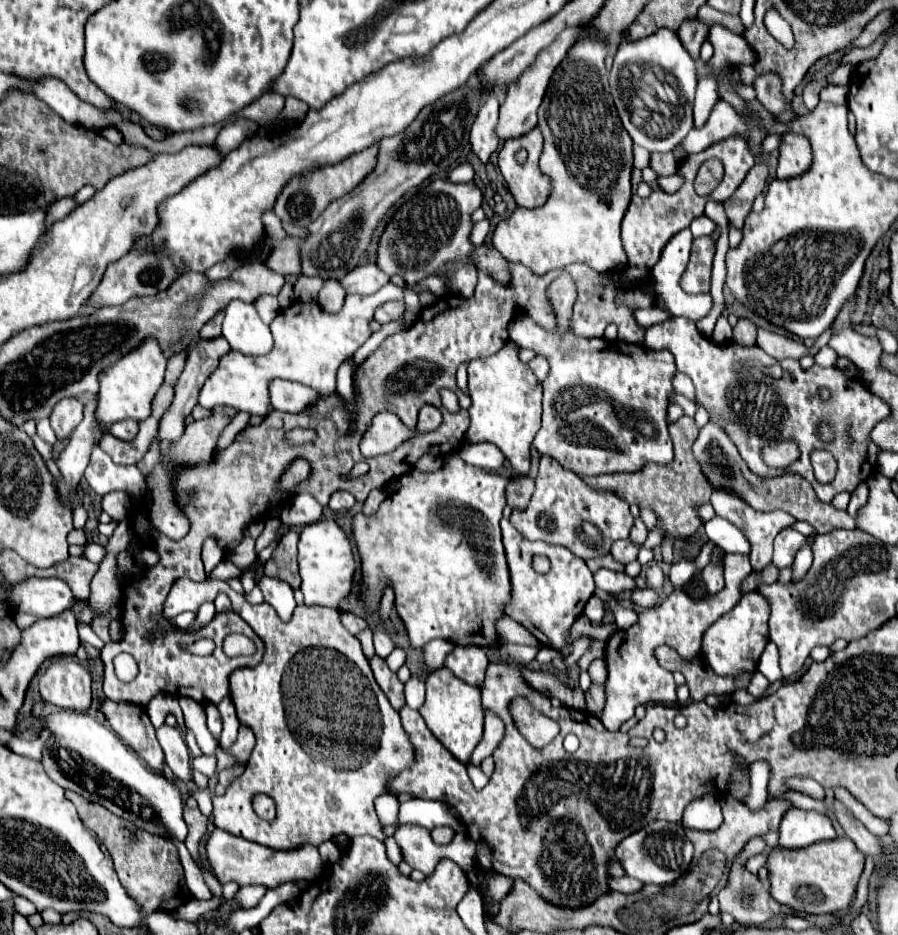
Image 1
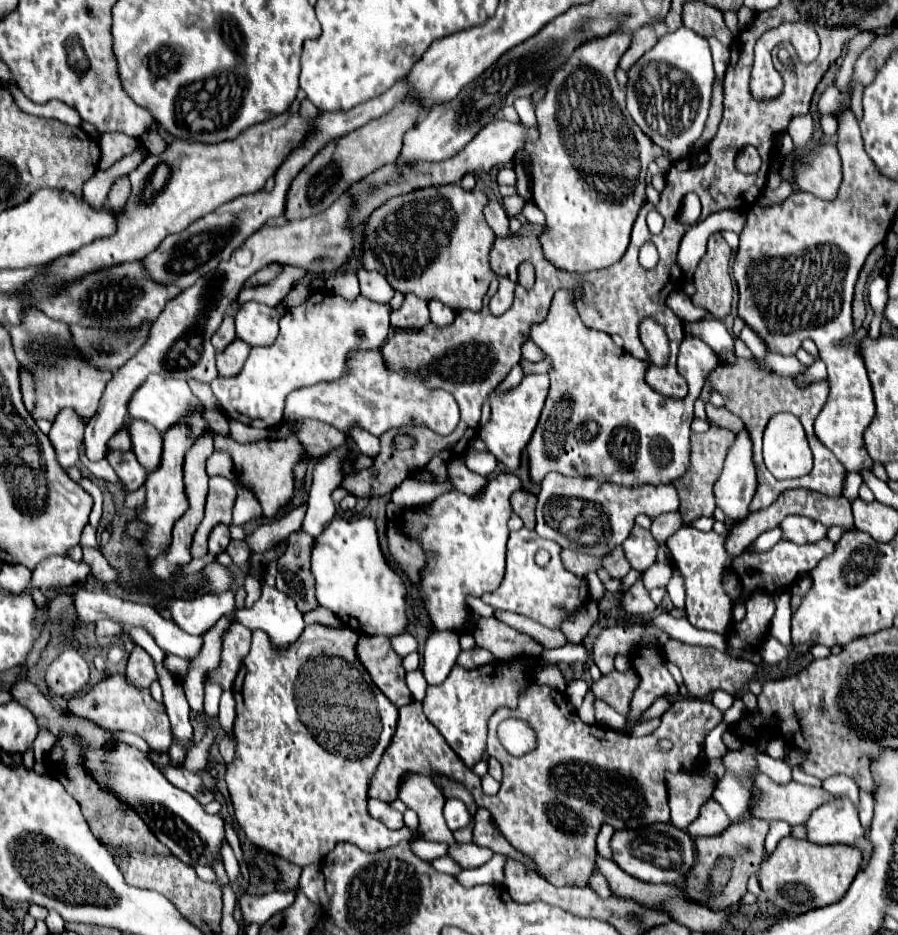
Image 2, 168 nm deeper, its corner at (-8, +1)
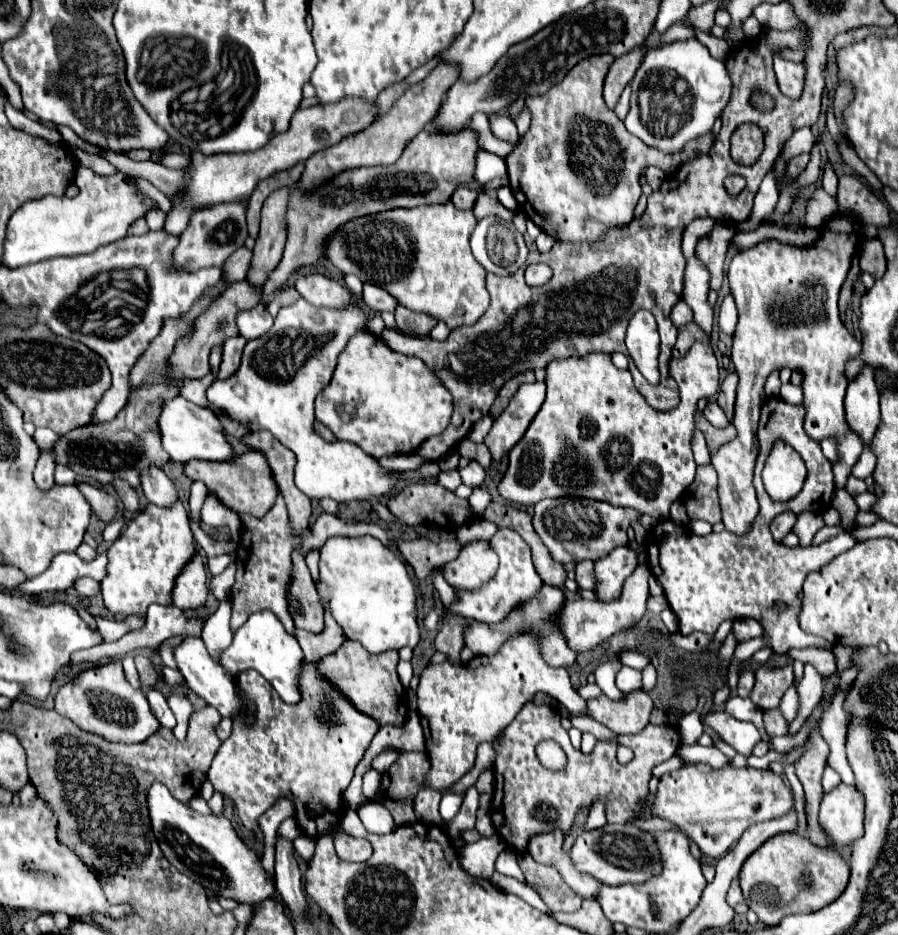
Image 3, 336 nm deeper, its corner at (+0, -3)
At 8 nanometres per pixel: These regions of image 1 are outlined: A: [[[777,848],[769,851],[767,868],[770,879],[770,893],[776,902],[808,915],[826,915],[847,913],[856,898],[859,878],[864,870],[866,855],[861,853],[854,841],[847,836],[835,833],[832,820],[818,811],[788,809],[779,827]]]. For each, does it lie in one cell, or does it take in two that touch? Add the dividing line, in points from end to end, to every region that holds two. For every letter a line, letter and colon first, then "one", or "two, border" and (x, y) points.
A: two, border (837, 837), (820, 840), (806, 847), (777, 848)

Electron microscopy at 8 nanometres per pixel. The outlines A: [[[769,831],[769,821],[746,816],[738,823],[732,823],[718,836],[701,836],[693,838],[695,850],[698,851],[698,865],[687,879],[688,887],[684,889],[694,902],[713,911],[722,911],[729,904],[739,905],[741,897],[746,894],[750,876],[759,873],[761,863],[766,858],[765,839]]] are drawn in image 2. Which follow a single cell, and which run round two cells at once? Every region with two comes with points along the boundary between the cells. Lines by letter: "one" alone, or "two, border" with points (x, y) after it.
A: one

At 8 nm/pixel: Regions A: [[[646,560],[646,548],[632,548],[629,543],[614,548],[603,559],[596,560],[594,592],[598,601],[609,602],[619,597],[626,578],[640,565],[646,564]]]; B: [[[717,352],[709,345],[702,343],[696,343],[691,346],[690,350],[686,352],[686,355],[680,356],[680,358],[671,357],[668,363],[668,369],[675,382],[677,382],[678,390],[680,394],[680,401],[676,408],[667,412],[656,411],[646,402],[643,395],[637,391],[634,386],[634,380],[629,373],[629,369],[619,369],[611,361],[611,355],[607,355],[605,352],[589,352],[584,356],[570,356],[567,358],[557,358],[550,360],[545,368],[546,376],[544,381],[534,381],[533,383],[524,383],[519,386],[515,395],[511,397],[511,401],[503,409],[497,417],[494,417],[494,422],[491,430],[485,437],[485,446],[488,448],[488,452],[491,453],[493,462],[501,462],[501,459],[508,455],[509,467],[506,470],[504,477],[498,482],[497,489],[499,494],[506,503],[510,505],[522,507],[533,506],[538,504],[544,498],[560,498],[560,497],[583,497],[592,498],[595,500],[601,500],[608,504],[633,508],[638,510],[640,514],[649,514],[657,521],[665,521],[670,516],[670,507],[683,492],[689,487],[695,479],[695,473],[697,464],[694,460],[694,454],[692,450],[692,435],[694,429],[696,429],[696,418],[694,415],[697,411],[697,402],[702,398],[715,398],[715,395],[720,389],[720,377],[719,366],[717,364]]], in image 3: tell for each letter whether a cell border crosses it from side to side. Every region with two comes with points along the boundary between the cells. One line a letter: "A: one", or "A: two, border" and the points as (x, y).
A: one
B: two, border (544, 381), (545, 396), (540, 408), (533, 416), (522, 437), (508, 454)

